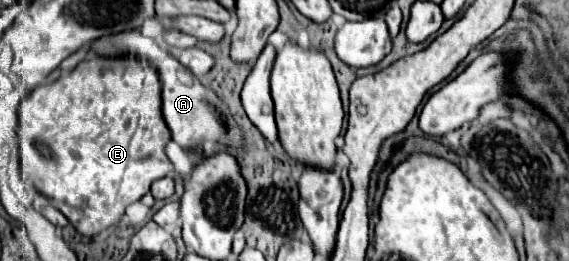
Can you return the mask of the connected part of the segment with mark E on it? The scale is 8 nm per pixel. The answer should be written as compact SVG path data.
M96 57L82 61L58 81L36 87L20 105L18 149L22 179L30 181L38 193L52 199L78 233L88 237L98 235L118 223L124 209L142 199L156 179L174 173L174 165L164 153L170 131L164 125L160 107L160 81L148 63L136 63L136 59L116 63L116 59Z

